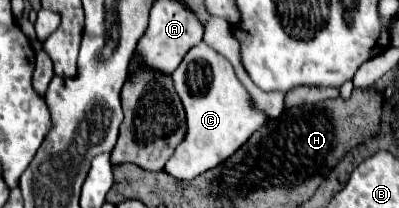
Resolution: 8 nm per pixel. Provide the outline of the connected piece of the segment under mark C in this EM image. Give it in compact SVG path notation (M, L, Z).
M206 43L194 45L184 55L172 81L186 111L186 135L164 167L164 171L174 179L190 181L226 161L258 127L262 127L262 123L266 123L266 117L252 109L250 97L236 79L230 63Z

